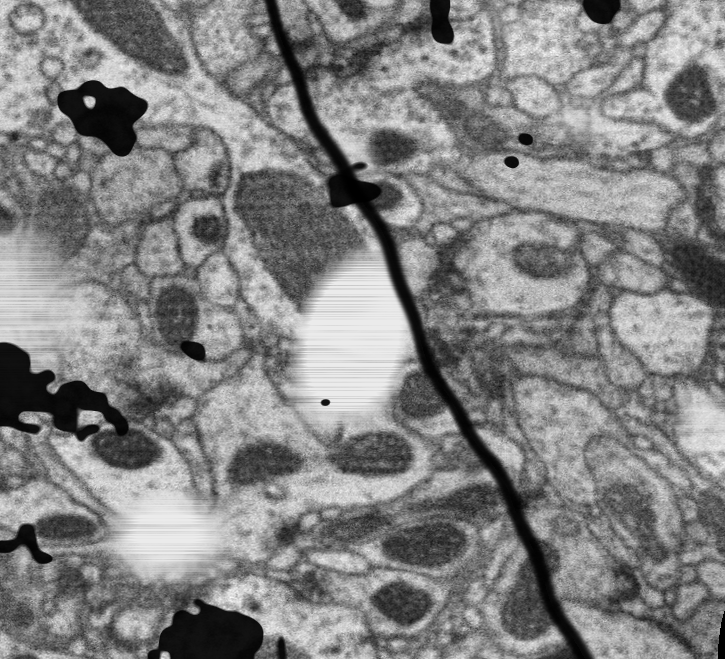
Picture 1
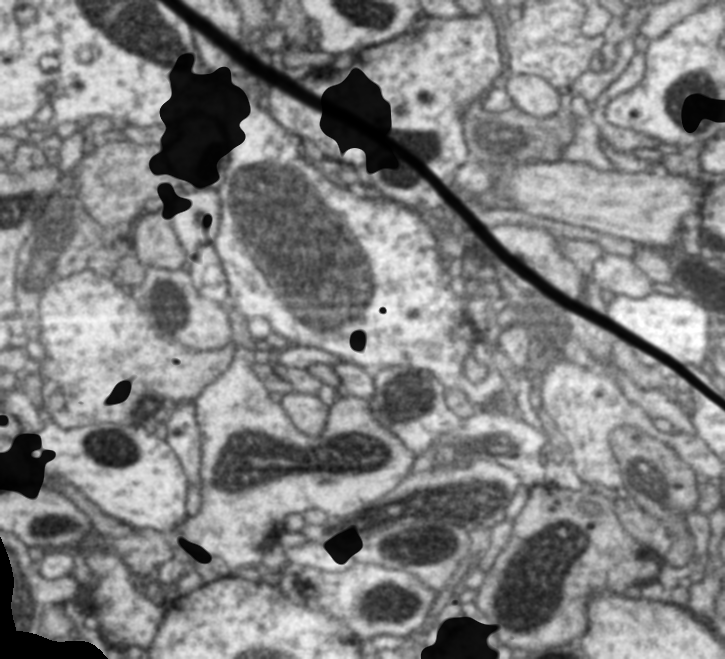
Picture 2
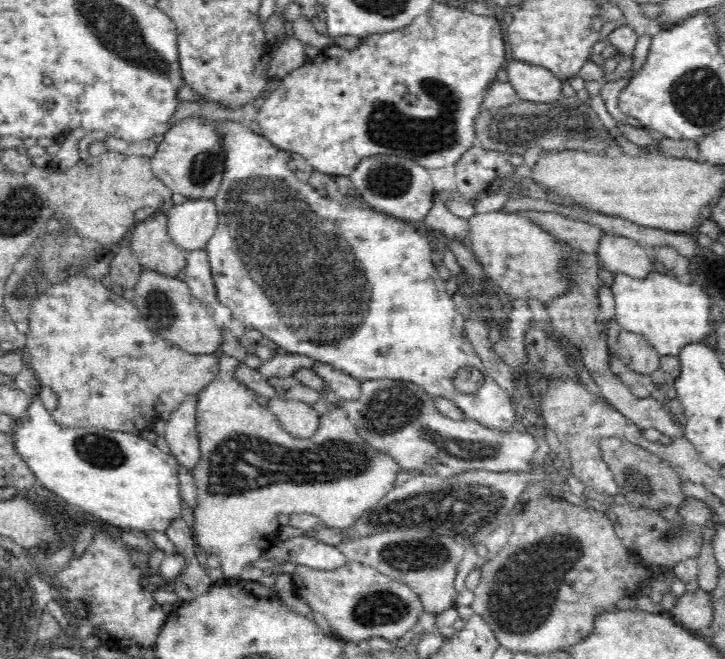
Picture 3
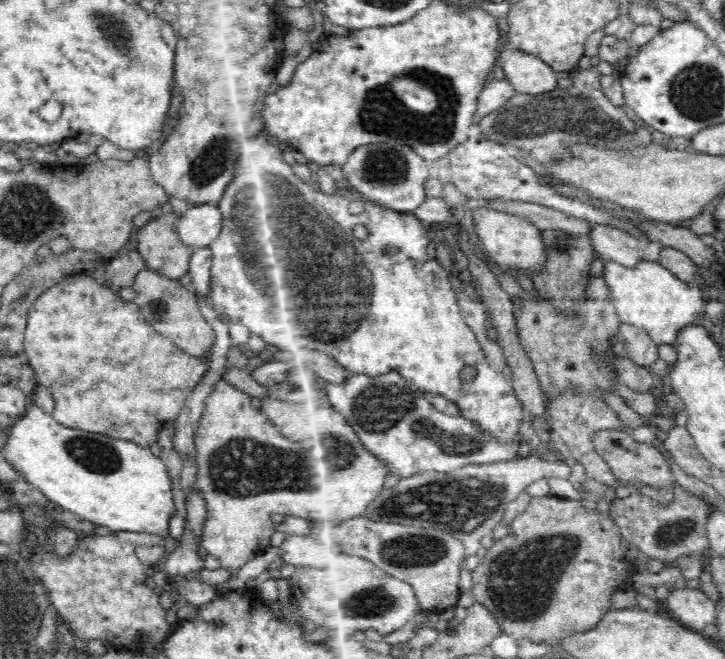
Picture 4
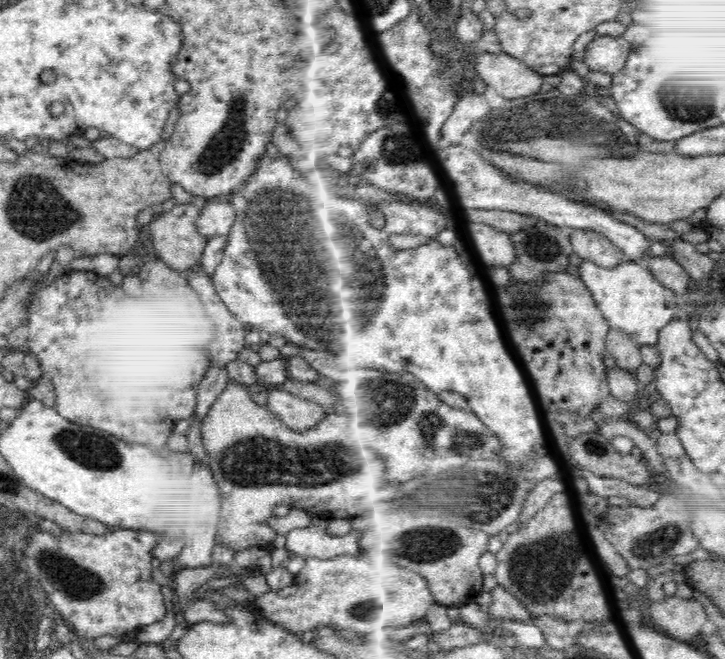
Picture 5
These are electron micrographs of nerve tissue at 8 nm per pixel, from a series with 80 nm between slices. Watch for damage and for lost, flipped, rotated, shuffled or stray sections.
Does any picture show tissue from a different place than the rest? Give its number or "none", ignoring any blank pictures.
none

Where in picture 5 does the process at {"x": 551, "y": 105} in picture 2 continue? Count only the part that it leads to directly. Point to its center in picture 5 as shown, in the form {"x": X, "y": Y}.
{"x": 513, "y": 80}

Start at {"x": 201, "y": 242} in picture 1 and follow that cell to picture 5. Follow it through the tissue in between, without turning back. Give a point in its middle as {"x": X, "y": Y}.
{"x": 216, "y": 219}

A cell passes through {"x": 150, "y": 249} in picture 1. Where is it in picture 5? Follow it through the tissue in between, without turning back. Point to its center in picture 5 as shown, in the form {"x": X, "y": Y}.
{"x": 174, "y": 237}

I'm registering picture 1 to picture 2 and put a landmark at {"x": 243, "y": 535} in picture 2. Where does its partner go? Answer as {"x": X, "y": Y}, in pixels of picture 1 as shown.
{"x": 252, "y": 532}

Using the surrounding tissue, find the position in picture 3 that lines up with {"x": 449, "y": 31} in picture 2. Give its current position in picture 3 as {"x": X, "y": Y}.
{"x": 454, "y": 24}

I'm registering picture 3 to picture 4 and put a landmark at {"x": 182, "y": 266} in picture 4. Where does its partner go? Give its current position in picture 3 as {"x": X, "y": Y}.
{"x": 181, "y": 260}

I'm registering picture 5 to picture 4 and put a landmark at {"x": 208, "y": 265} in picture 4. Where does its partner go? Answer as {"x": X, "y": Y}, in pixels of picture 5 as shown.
{"x": 215, "y": 262}

